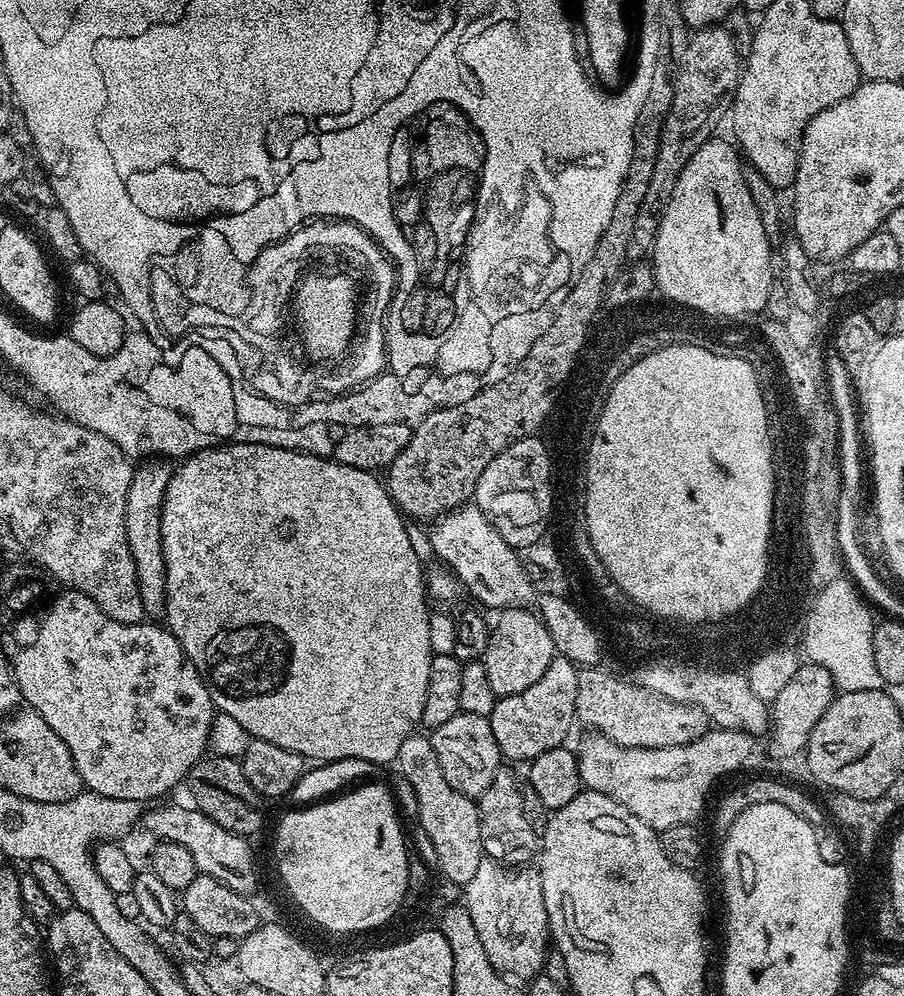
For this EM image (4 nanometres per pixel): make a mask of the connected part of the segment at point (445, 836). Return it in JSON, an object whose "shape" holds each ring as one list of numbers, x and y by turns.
{"shape":[[410,735,402,746,398,746,395,763,400,764,403,783,414,790,414,798,418,802,414,816,420,819,420,828,436,855,441,874,452,884,466,886,476,873,478,862,486,858,482,846,480,809,473,797,454,790,454,786,446,782,446,774,442,774,442,766,438,766,438,754,434,754,431,739,420,735]]}

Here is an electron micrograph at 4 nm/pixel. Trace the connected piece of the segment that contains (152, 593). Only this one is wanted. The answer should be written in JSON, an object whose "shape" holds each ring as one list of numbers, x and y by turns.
{"shape":[[144,458,133,467,130,490,126,490,126,542,134,558,138,590,149,621,164,620,166,610,166,558,162,554,162,502,172,477,173,465,164,458]]}

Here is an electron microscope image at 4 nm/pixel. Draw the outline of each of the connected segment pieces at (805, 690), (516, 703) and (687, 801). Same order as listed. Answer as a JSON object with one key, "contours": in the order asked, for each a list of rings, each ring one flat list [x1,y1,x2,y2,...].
{"contours":[[[811,662,801,663,794,678,790,678,790,682,786,682,786,686,782,686,782,690,778,690,776,697,770,701,769,754,776,760,788,760,799,752,801,755,808,747,808,735,814,726,818,726,837,695,836,683,825,668]],[[559,654,550,662,546,674,534,682,534,686,522,690,522,694,499,697,487,718,490,730,494,730,494,742,498,742,501,757,531,762,538,754,561,747,576,720,577,698,577,665]],[[716,728,698,737,694,742,682,746,666,746,665,748,623,748,614,743,601,732,592,732,581,742,580,748,575,749,580,783,587,791,606,794,614,798,630,814,642,818,646,826,653,828,658,834,670,830,670,826,696,824,704,812,704,803,712,792,712,787,722,776,736,772,748,760,752,752,753,737,735,728]]]}

